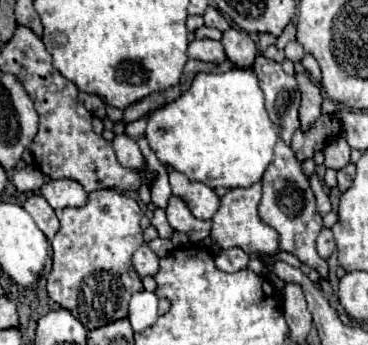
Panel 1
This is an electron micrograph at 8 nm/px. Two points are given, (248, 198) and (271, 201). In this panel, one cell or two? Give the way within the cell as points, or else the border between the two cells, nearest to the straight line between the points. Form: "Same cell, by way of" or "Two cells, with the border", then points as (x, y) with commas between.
Two cells, with the border (261, 182), (263, 194), (258, 204), (258, 216), (266, 226), (273, 228), (278, 233), (279, 251)

